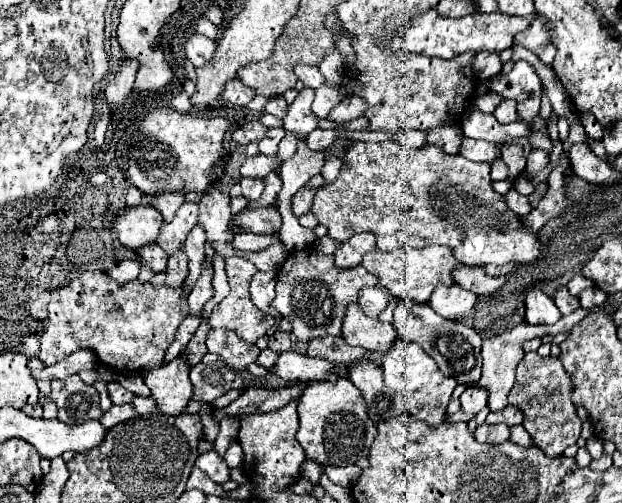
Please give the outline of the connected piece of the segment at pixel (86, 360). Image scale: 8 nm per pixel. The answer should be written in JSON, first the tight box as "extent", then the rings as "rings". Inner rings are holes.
{"extent":[49,351,97,379],"rings":[[[75,351],[67,359],[59,361],[57,365],[53,365],[51,371],[49,371],[49,375],[53,379],[65,379],[67,375],[79,373],[83,369],[95,369],[95,365],[97,365],[95,351]]]}

